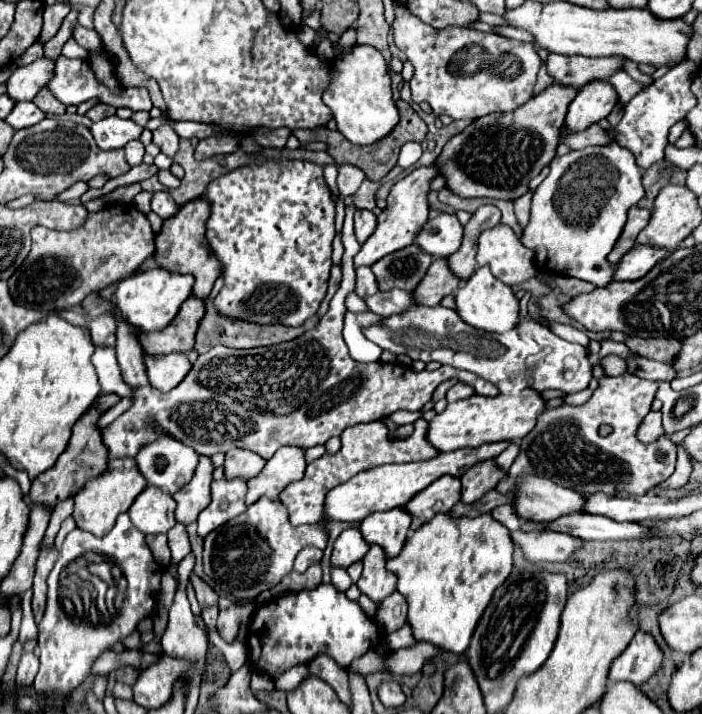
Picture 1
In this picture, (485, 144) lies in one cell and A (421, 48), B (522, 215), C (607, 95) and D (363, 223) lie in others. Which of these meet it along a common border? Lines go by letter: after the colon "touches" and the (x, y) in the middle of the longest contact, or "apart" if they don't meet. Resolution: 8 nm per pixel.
A: touches (502, 111)
B: touches (520, 196)
C: touches (567, 109)
D: apart

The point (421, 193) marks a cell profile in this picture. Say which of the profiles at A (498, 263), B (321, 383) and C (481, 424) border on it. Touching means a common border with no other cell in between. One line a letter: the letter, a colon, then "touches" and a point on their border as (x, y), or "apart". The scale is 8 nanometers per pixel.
A: apart
B: touches (355, 254)
C: apart

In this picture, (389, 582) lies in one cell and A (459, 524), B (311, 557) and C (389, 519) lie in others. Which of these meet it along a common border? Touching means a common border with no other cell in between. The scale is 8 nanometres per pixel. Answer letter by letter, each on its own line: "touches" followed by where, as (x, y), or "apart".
A: touches (391, 573)
B: apart
C: touches (381, 550)

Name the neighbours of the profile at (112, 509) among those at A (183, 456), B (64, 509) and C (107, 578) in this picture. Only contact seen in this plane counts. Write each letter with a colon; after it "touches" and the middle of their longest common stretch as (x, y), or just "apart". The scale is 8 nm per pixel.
A: touches (140, 471)
B: touches (73, 505)
C: touches (102, 533)

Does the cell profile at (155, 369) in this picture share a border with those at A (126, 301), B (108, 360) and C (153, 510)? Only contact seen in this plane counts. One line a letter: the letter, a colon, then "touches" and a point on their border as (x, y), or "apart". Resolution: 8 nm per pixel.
A: apart
B: apart
C: apart

